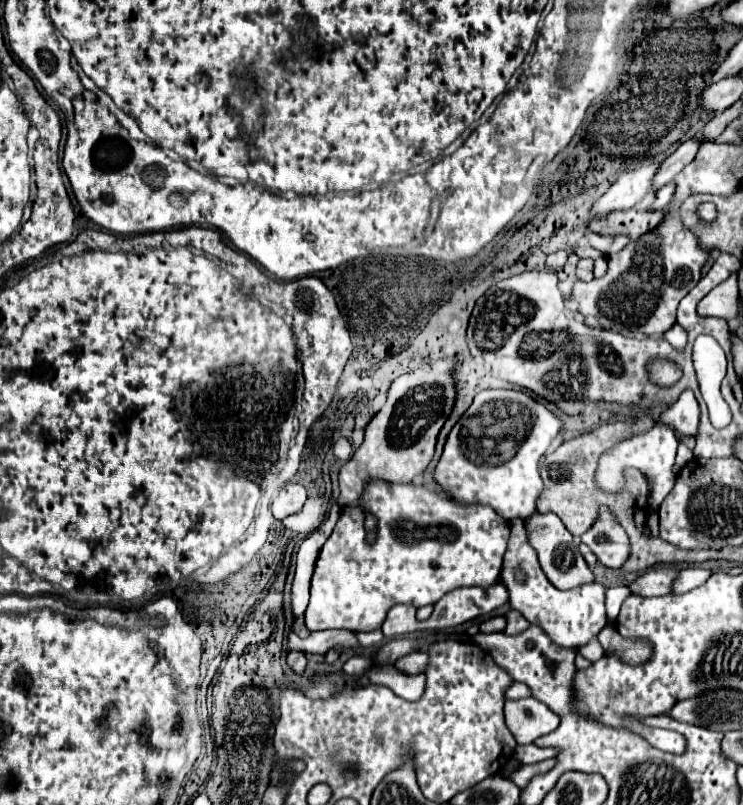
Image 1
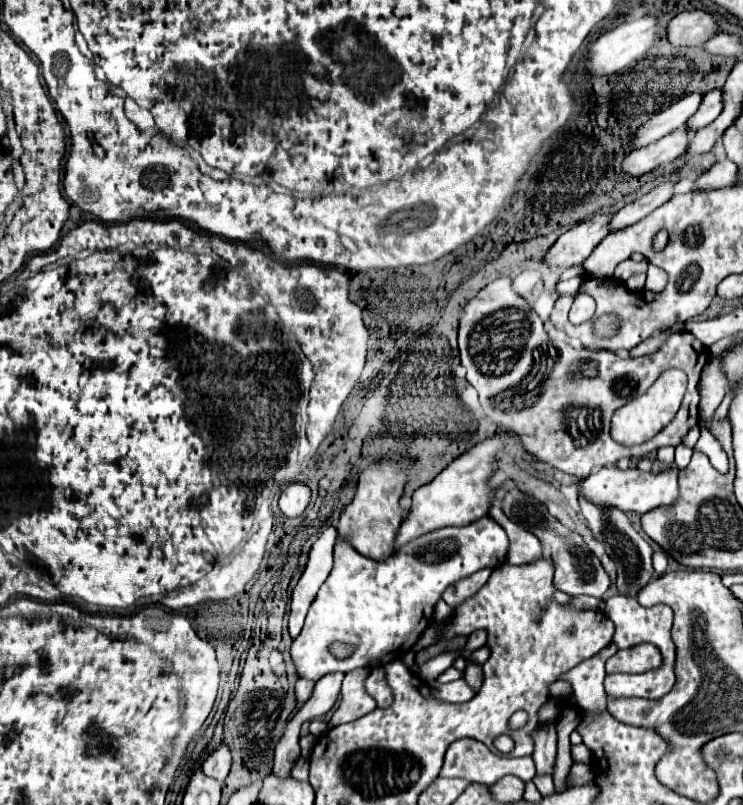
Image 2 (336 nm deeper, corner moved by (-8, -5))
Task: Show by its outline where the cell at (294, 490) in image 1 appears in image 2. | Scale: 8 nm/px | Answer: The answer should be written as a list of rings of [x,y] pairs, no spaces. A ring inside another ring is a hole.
[[[291,482],[279,496],[279,508],[285,516],[301,516],[311,498],[311,490],[303,482]]]

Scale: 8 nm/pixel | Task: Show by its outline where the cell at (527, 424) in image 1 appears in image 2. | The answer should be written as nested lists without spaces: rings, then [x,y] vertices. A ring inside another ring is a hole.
[[[499,438],[485,440],[485,442],[477,444],[467,454],[455,458],[455,462],[451,462],[427,486],[421,486],[419,490],[415,490],[411,510],[405,516],[403,526],[399,528],[399,534],[395,538],[395,550],[399,550],[399,546],[403,546],[403,544],[407,544],[431,530],[439,530],[445,526],[465,526],[469,522],[475,522],[475,518],[485,516],[489,512],[491,498],[495,494],[495,488],[491,488],[487,484],[487,480],[493,474],[495,456],[501,450],[501,446],[503,444]]]

